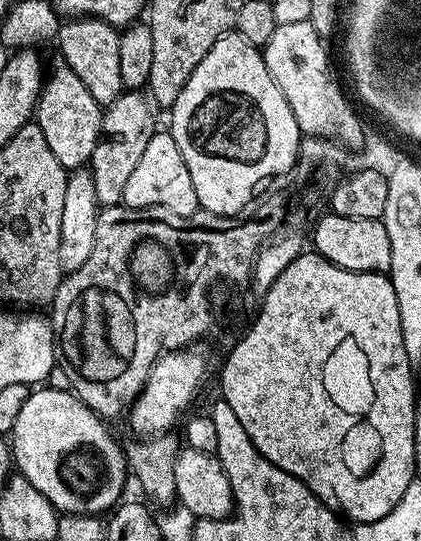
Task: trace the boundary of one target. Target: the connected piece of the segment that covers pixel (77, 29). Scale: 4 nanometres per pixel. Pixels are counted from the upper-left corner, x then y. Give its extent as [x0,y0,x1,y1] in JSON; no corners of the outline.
[56,19,124,105]

